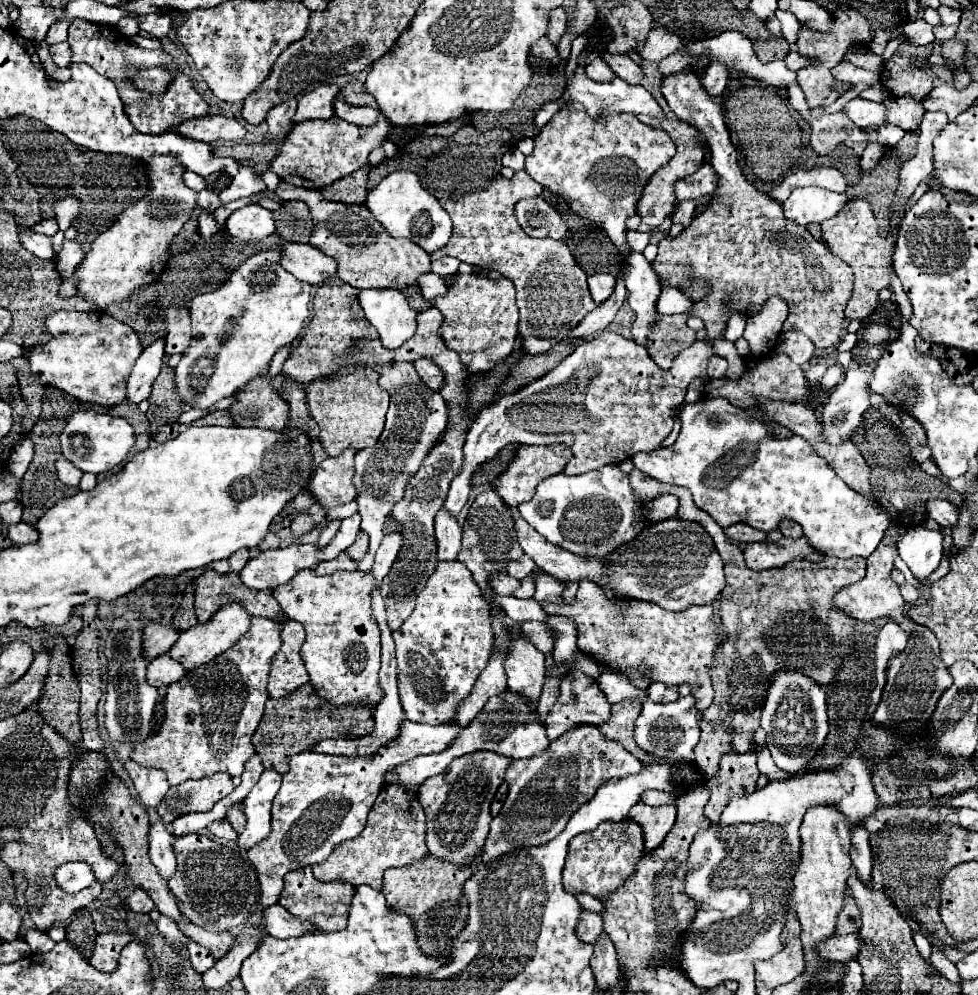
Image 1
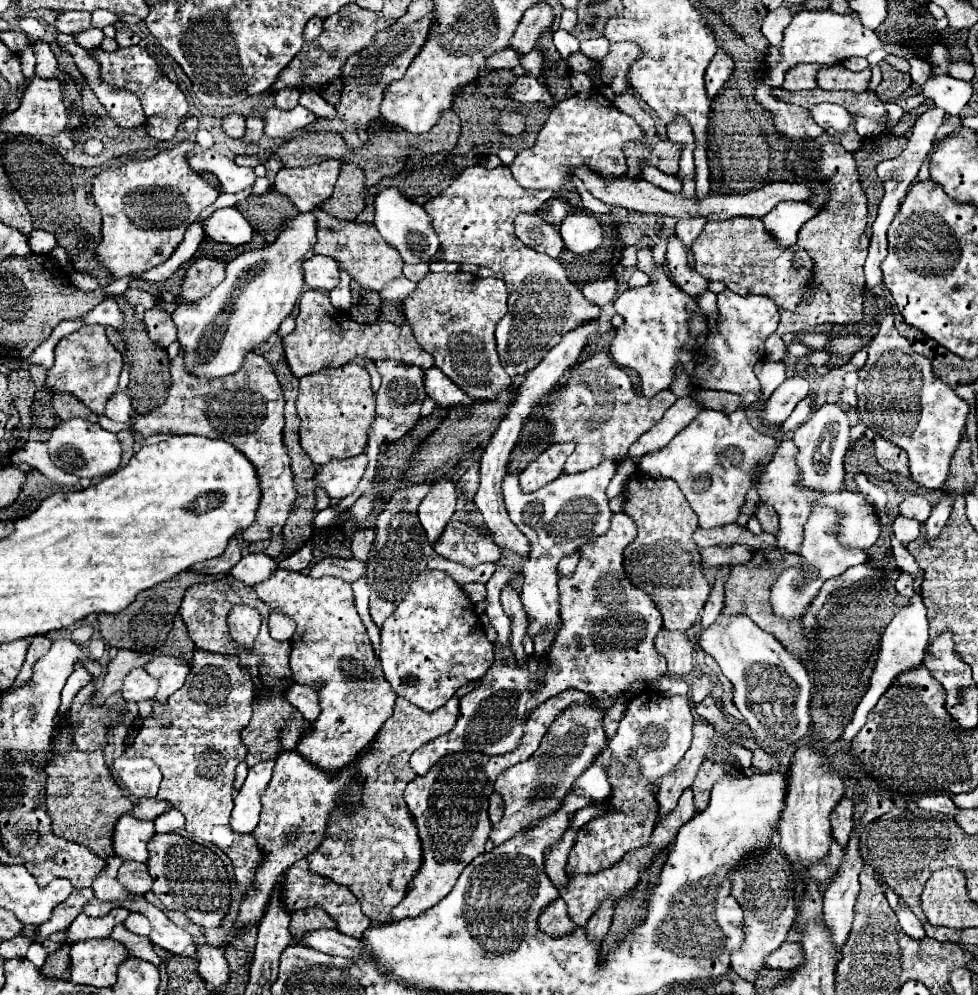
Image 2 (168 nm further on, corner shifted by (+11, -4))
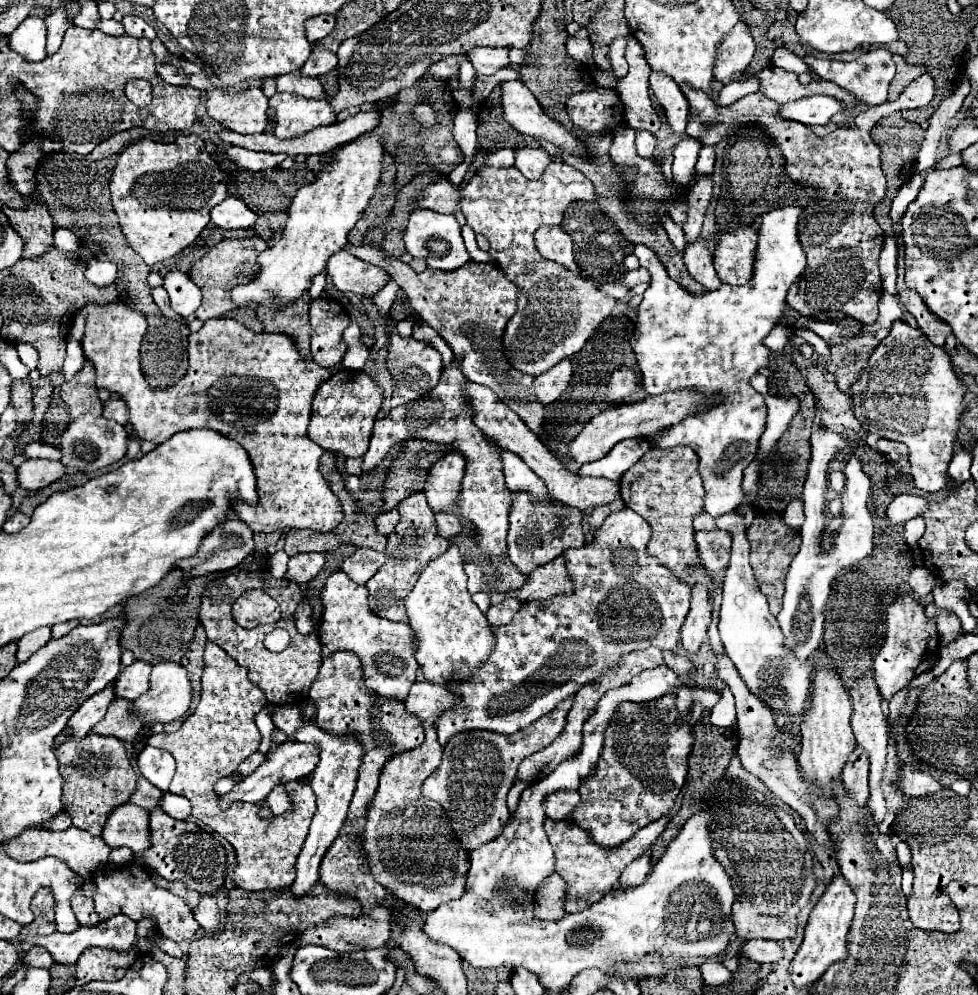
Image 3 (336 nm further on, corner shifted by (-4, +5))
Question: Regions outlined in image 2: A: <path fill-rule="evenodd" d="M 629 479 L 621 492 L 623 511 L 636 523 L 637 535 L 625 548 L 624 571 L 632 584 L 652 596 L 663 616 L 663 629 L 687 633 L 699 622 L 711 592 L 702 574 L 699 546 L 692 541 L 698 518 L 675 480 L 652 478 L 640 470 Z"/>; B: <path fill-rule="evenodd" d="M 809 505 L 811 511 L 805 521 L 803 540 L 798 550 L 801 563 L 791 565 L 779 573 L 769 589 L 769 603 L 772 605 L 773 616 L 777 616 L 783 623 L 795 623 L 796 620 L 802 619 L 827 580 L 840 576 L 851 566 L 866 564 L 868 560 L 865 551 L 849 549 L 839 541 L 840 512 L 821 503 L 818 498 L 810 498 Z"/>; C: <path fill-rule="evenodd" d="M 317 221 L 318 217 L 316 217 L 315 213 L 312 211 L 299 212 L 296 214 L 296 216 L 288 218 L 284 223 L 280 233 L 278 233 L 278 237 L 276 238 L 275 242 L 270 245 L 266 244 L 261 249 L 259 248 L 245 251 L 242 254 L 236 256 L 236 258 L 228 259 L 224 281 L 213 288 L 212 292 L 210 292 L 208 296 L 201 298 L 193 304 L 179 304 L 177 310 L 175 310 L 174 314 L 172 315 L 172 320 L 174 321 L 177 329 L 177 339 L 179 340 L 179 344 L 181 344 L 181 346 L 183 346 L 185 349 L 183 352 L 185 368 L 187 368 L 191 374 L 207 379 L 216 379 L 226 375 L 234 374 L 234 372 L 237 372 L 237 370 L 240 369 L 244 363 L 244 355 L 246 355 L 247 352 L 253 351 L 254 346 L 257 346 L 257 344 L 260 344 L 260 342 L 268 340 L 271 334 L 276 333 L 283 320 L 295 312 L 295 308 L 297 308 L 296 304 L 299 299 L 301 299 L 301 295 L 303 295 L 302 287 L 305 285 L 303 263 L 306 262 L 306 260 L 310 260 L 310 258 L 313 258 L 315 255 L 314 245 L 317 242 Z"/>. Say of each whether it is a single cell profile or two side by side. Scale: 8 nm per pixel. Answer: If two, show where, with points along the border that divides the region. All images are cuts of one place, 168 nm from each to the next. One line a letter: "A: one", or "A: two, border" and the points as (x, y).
A: one
B: one
C: one

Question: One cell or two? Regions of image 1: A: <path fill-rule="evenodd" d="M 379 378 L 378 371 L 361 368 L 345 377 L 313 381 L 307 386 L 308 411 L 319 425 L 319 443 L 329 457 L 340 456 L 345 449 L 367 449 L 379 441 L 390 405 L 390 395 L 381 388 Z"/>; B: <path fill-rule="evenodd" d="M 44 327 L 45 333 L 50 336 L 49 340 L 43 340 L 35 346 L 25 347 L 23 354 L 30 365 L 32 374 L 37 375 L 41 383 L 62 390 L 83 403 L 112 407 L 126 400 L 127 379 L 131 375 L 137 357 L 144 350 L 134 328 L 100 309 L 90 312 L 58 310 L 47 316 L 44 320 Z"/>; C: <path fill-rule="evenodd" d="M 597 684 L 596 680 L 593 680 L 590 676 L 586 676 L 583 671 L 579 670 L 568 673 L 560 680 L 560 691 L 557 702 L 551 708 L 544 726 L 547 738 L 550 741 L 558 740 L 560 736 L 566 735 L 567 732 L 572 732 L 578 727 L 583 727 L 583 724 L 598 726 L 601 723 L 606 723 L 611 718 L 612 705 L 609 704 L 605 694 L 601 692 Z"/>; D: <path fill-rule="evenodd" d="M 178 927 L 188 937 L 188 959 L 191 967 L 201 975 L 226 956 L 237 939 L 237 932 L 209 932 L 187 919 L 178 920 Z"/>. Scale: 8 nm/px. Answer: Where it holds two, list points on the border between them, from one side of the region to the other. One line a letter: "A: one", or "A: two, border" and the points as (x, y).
A: one
B: one
C: one
D: two, border (188, 939), (193, 939), (202, 945), (216, 960)

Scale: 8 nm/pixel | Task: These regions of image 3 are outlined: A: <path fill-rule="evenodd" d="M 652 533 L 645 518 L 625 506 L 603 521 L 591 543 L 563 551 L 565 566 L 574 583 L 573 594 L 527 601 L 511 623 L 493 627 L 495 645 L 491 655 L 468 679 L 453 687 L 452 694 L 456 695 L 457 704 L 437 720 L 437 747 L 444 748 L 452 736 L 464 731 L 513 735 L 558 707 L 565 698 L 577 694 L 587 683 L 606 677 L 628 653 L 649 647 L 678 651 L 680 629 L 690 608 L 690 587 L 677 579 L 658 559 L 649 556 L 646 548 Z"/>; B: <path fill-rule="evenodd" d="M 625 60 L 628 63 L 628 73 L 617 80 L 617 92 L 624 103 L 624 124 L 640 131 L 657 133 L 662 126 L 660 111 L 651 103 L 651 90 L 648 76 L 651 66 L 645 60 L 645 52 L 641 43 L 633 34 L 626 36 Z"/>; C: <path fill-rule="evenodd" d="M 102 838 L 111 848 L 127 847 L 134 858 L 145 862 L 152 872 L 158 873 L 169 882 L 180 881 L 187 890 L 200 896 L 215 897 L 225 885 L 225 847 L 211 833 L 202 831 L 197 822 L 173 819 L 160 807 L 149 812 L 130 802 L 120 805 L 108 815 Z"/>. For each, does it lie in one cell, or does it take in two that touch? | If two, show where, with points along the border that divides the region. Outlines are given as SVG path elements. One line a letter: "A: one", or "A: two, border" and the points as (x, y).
A: one
B: one
C: two, border (150, 812), (147, 820), (150, 830), (150, 845), (142, 853), (134, 855)

